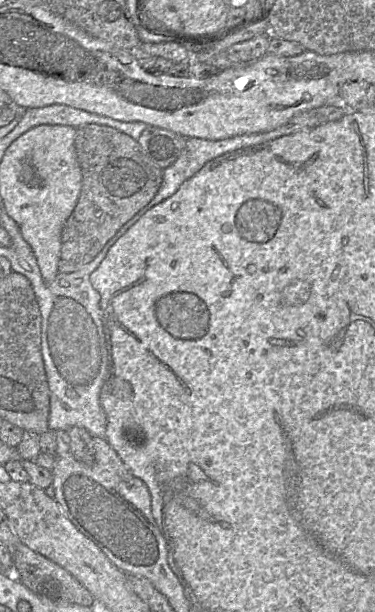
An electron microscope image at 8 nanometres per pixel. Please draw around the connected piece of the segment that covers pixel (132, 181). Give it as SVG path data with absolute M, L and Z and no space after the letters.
M98 124L76 128L75 149L82 172L82 187L77 205L61 233L58 271L66 274L79 271L90 263L119 229L152 201L163 180L163 169L149 159L139 143L115 128Z

